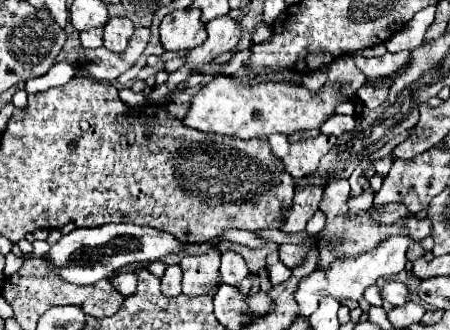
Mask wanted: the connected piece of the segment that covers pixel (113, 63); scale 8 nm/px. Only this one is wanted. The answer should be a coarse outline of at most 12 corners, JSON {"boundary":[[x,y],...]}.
{"boundary":[[135,29],[121,55],[81,49],[77,65],[97,81],[115,81],[139,59],[151,31]]}

